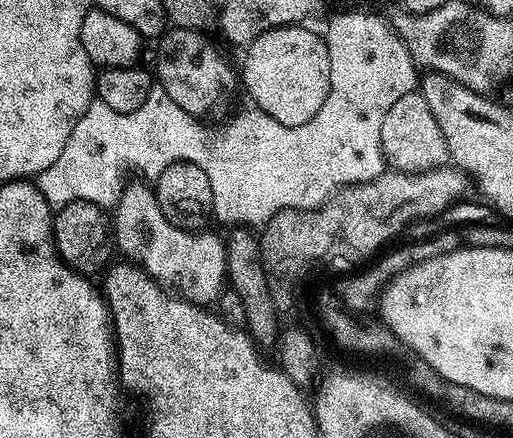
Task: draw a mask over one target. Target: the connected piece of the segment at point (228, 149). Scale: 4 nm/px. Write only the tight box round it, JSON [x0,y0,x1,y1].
[38,86,386,226]

